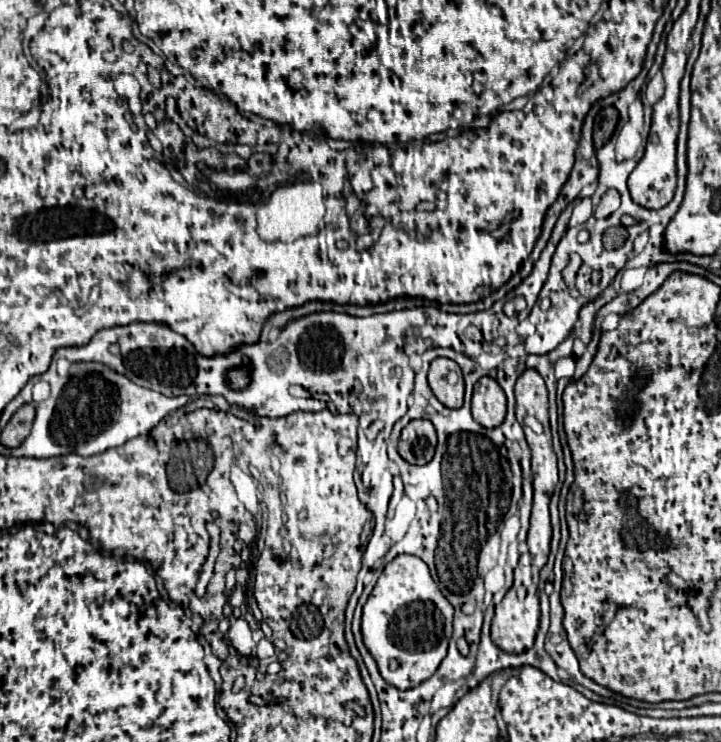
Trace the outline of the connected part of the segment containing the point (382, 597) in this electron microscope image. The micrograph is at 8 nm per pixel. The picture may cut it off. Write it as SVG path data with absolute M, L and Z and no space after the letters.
M400 554L388 562L362 614L364 646L374 656L382 678L400 690L428 680L446 658L452 616L454 608L432 580L426 562L410 554Z

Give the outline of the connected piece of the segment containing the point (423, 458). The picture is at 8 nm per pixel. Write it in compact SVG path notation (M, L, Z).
M412 420L400 436L398 452L408 464L428 464L436 450L436 430L430 420Z

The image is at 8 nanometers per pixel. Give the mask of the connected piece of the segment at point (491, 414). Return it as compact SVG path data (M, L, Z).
M484 376L474 386L472 416L484 428L496 428L506 416L506 396L496 380Z

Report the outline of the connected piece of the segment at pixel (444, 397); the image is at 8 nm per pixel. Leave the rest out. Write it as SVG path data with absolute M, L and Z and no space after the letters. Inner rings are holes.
M436 358L430 364L428 372L428 384L434 392L434 396L446 406L446 408L462 408L464 404L464 378L462 370L456 362L448 358Z

